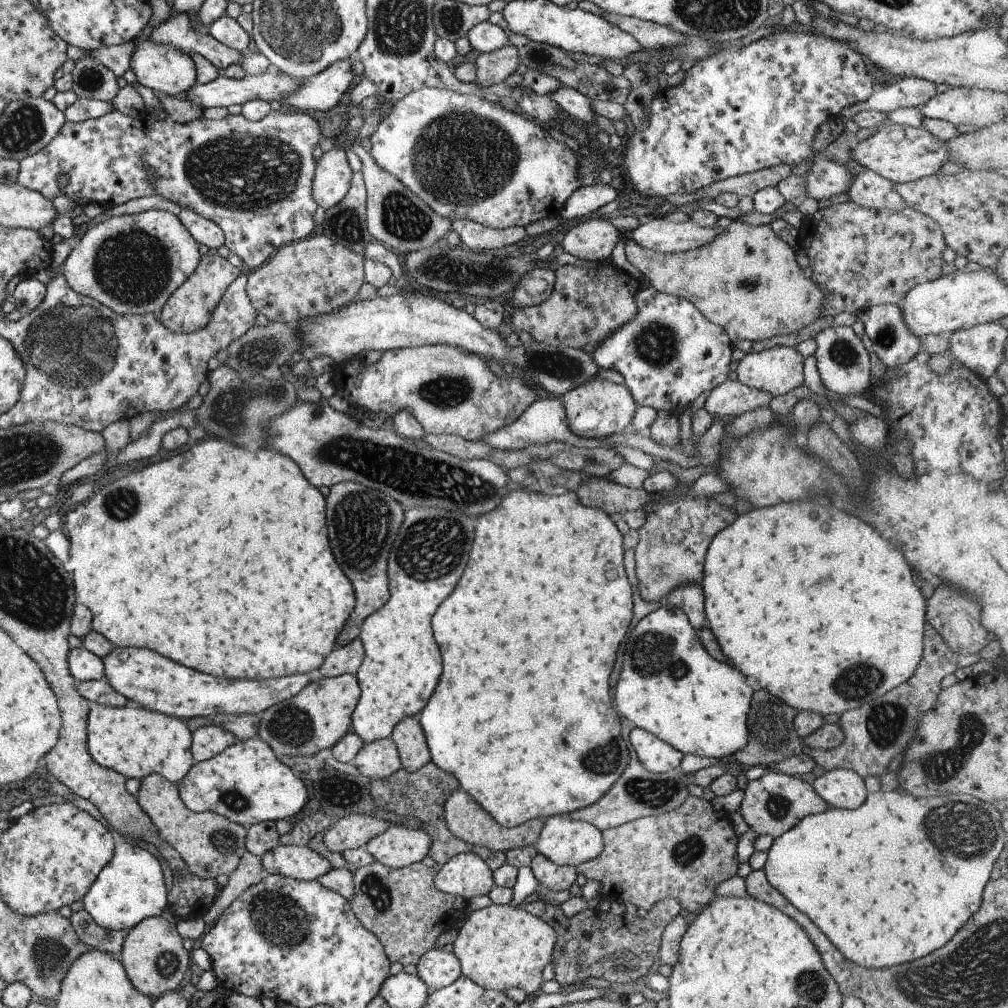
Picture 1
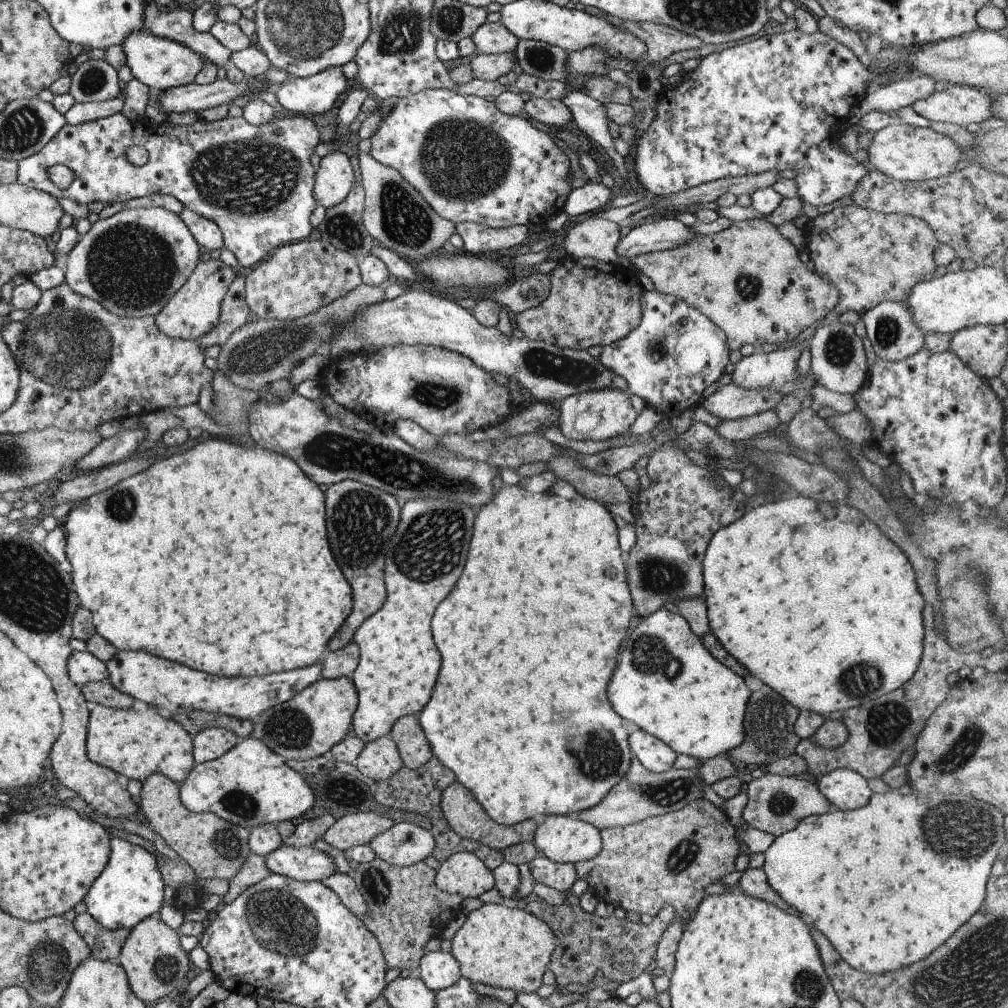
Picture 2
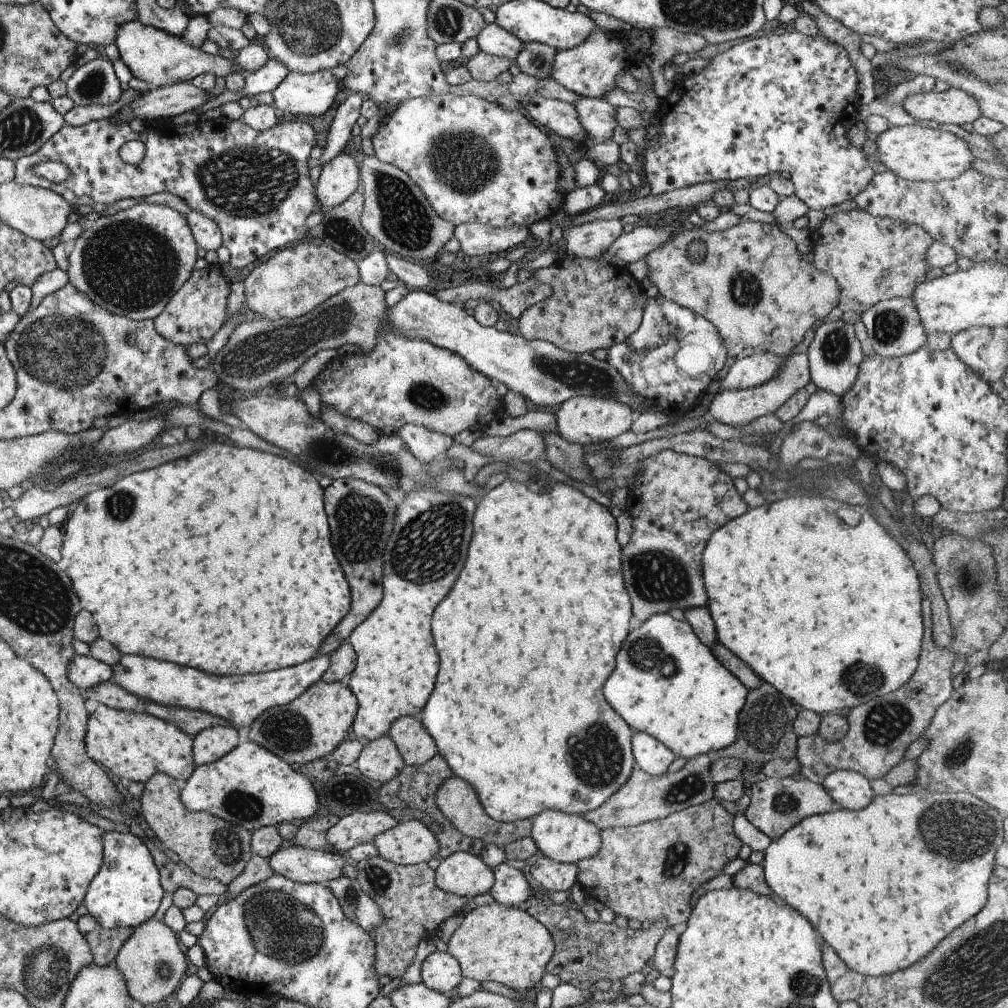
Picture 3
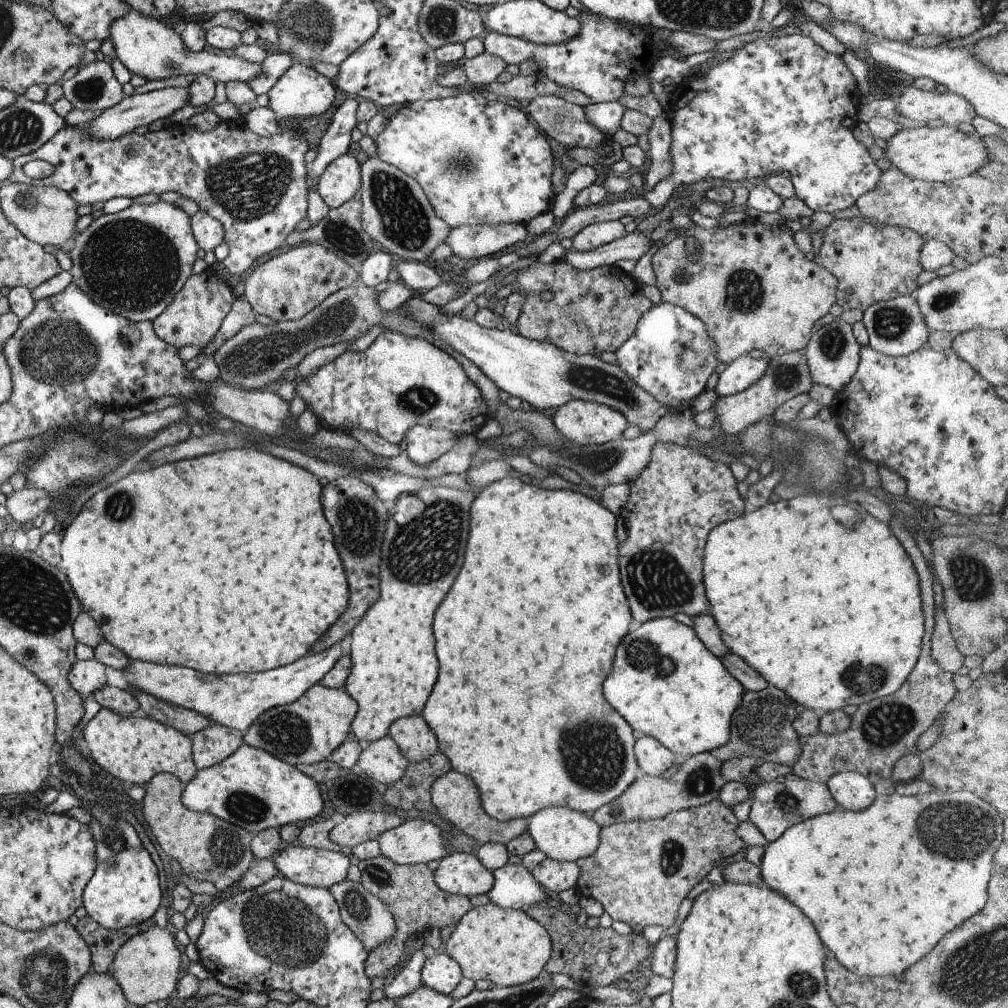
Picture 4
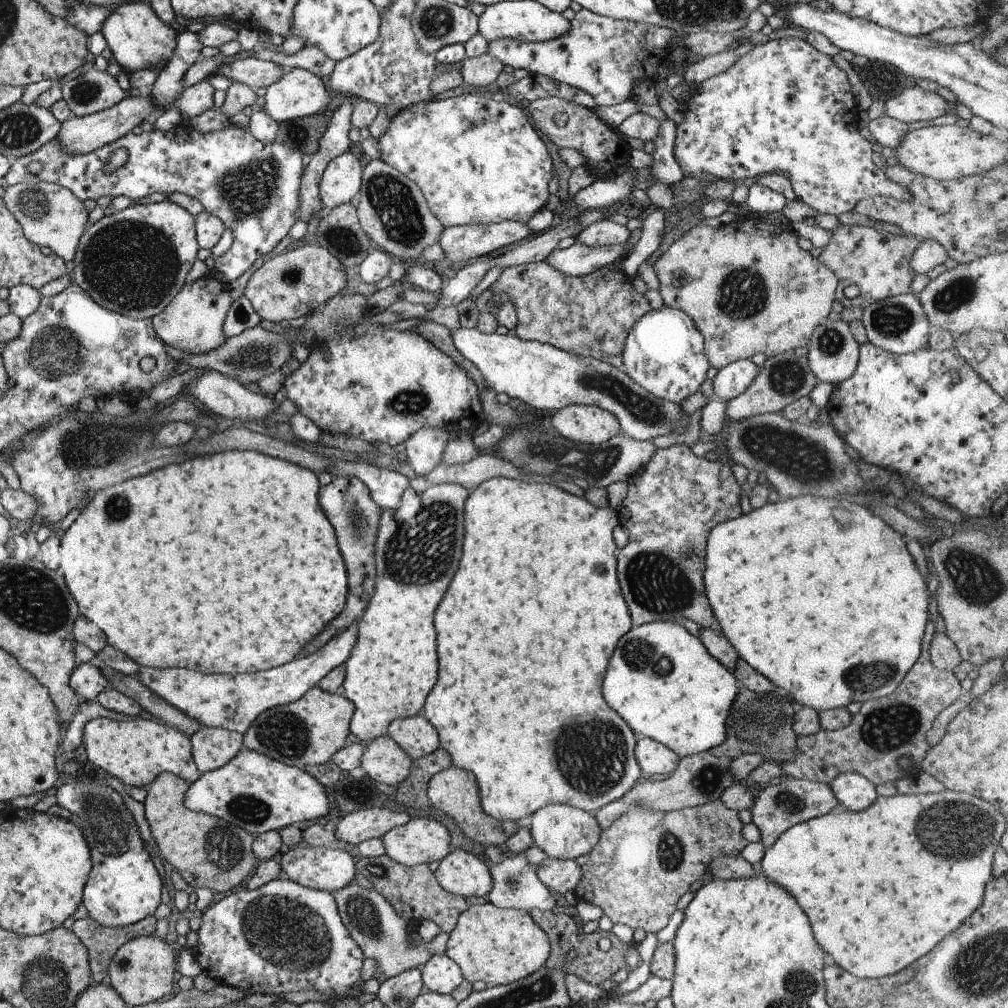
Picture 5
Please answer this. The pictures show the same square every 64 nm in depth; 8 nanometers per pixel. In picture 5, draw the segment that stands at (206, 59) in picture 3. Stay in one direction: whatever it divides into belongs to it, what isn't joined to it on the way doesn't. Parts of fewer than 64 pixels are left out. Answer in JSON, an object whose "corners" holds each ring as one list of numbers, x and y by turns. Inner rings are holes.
{"corners":[[147,3,119,4,104,19,100,32,112,52,112,58,128,74,149,71,151,75,157,76,166,67,176,45,177,35,173,29,161,22],[249,56,246,58,237,58,229,62,221,62,216,68,217,74,223,74,232,82,243,83,252,91,259,86,270,85,275,79,278,79,285,68,275,66,271,61,263,61]]}

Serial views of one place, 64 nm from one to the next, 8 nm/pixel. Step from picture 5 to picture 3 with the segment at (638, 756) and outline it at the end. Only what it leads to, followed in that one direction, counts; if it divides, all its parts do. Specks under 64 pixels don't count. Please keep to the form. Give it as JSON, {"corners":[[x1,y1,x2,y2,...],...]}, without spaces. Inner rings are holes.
{"corners":[[632,731,630,741,636,766,653,777,665,773,676,758,666,746,643,731]]}

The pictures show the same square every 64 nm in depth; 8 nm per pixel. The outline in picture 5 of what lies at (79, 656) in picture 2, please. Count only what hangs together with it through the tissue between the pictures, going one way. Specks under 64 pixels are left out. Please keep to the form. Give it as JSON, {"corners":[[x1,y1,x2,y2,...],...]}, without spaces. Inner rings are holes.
{"corners":[[96,661,77,663,71,671,68,685,80,700,92,700,95,702,97,694,109,686,109,683,100,671,102,669,100,665]]}

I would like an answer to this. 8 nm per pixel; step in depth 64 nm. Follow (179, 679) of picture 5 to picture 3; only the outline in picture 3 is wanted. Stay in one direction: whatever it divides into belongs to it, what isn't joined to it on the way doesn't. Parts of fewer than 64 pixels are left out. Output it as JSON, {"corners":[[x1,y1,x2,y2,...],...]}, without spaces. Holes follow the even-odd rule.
{"corners":[[330,654,325,656,315,656,308,661,298,665,269,671,266,673,248,675,210,675,202,670,193,670,187,666,177,666,171,662,163,662,154,658,142,657,139,655,121,655,119,660,110,666,114,683,126,690,129,694,134,694,144,701,157,703,164,707,181,707,194,711,205,711,219,718,224,718,230,722,233,728,250,726,251,721,259,716,264,710,274,706,281,706,297,698,308,686,317,682,324,670,327,670]]}

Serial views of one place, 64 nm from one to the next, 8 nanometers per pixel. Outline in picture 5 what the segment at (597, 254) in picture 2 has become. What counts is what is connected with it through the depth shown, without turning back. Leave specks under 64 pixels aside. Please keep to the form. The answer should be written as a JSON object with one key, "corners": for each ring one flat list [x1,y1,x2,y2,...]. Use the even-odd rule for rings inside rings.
{"corners":[[608,219,595,221,586,226,575,236,575,242,588,246,613,246,625,243,628,240,629,231,625,226]]}

